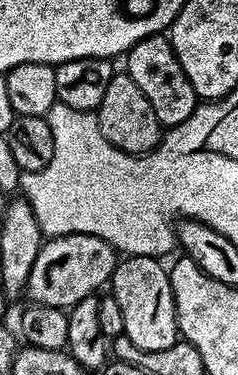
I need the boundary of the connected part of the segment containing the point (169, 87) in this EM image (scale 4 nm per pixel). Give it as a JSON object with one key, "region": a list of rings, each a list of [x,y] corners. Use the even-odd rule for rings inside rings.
{"region":[[[156,35],[141,39],[141,43],[134,45],[125,55],[126,61],[125,72],[133,79],[133,83],[137,83],[137,87],[141,87],[145,99],[149,99],[160,125],[180,125],[189,119],[189,115],[193,115],[197,104],[193,83],[189,83],[185,71],[181,71],[181,63],[177,63],[170,36]]]}

